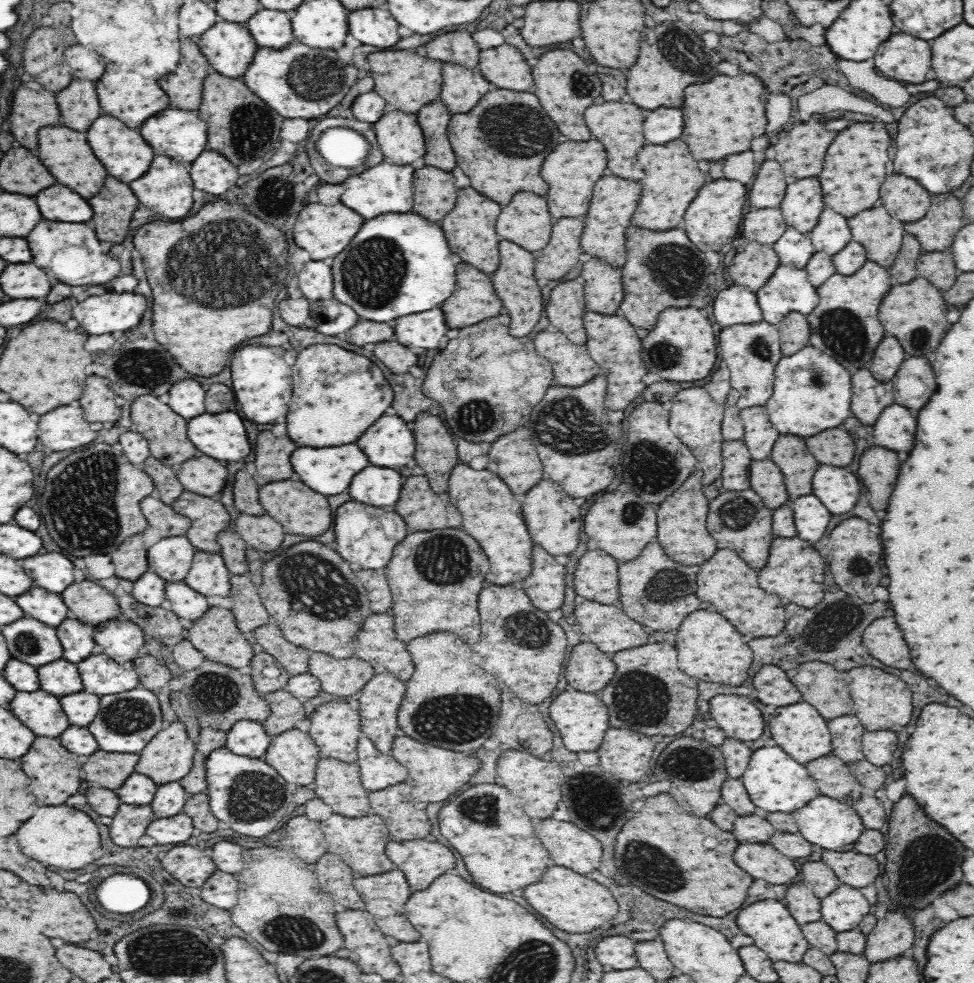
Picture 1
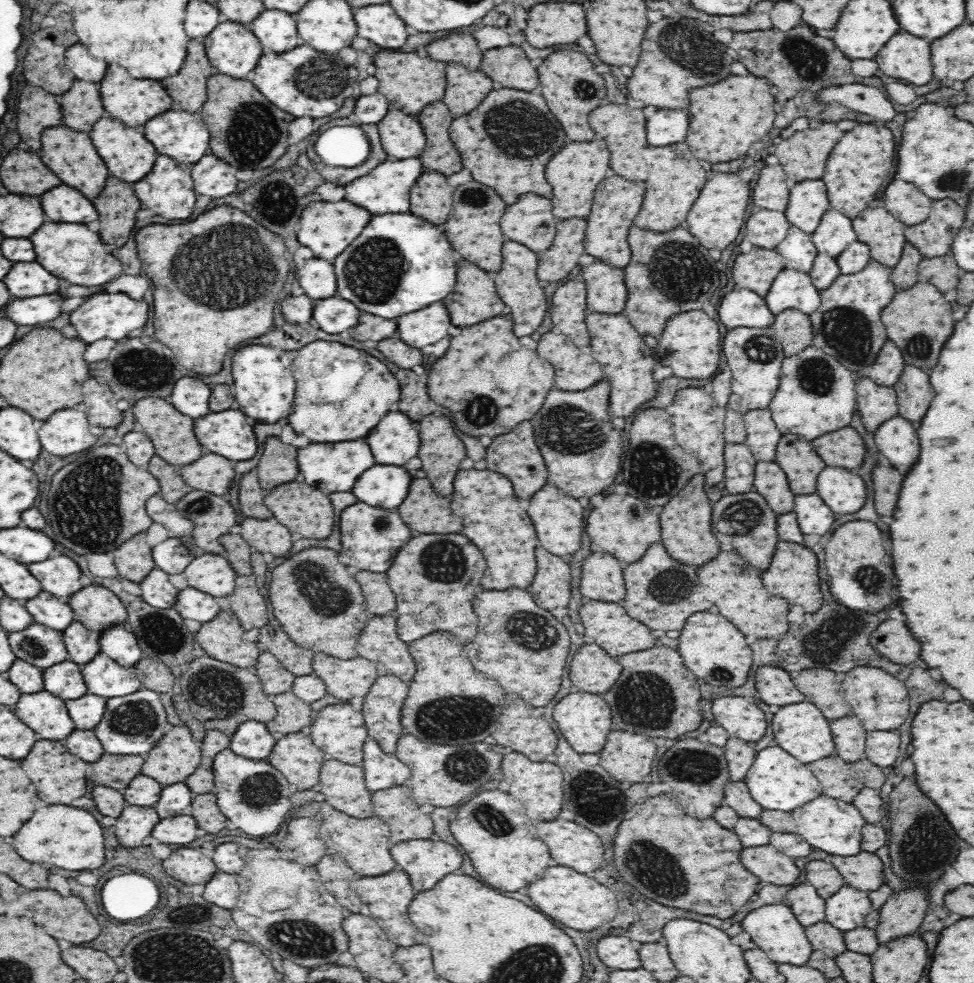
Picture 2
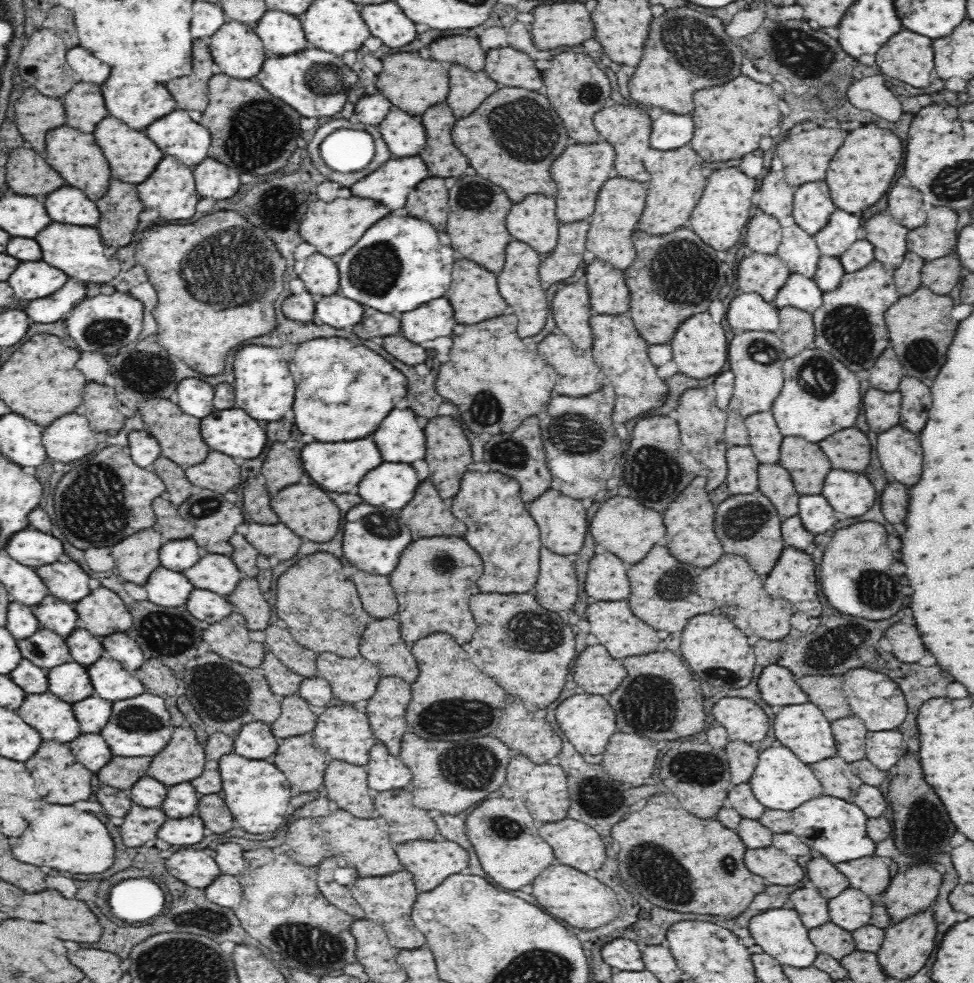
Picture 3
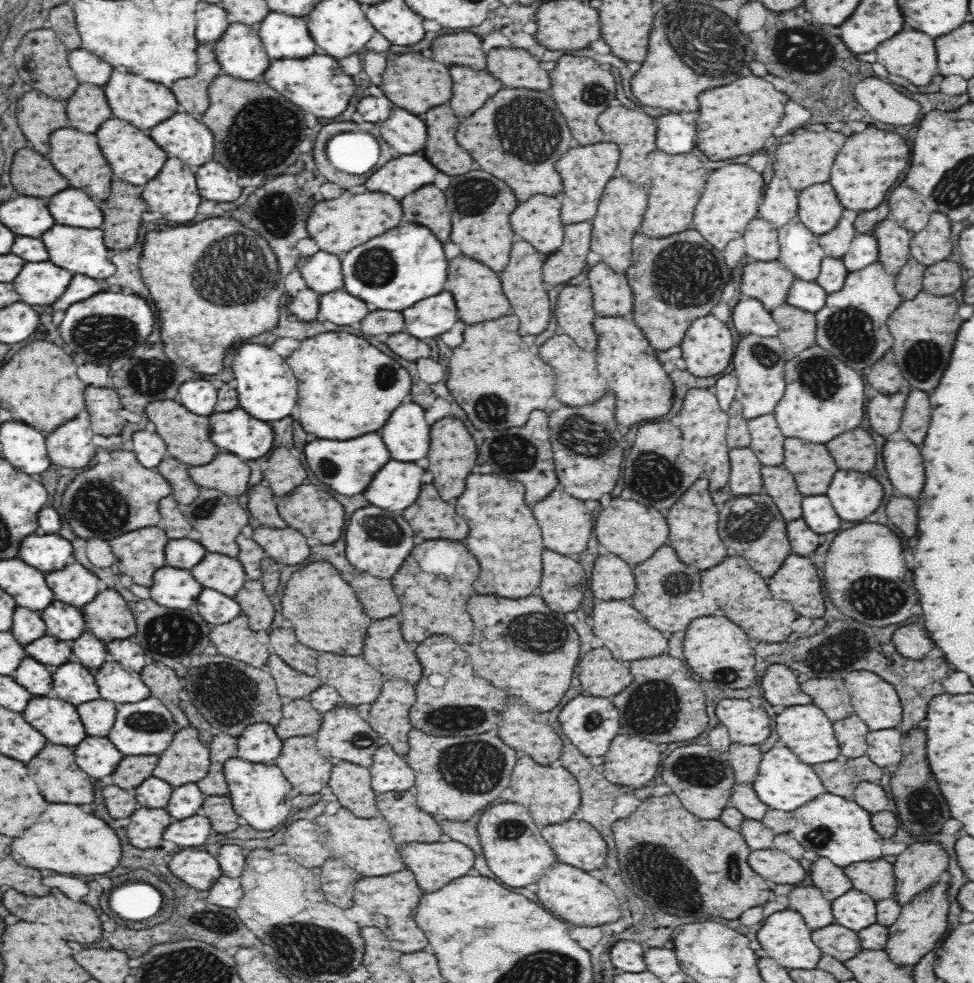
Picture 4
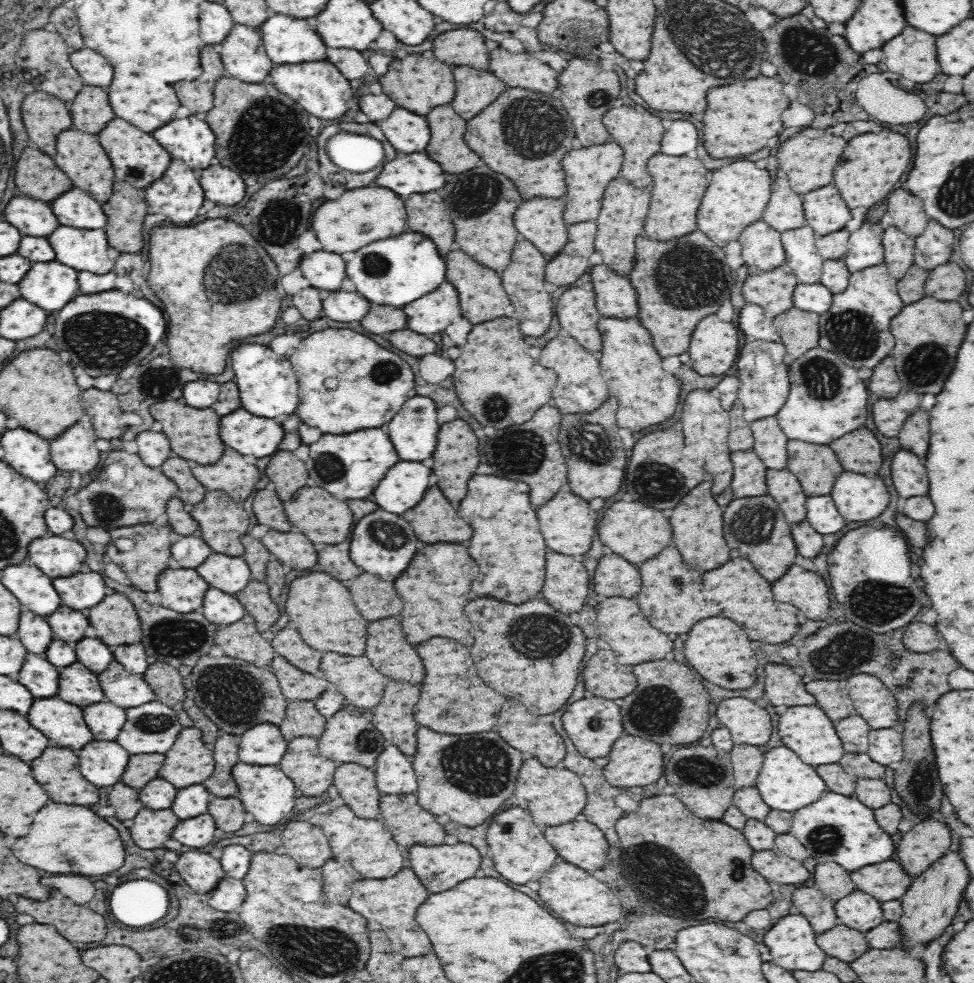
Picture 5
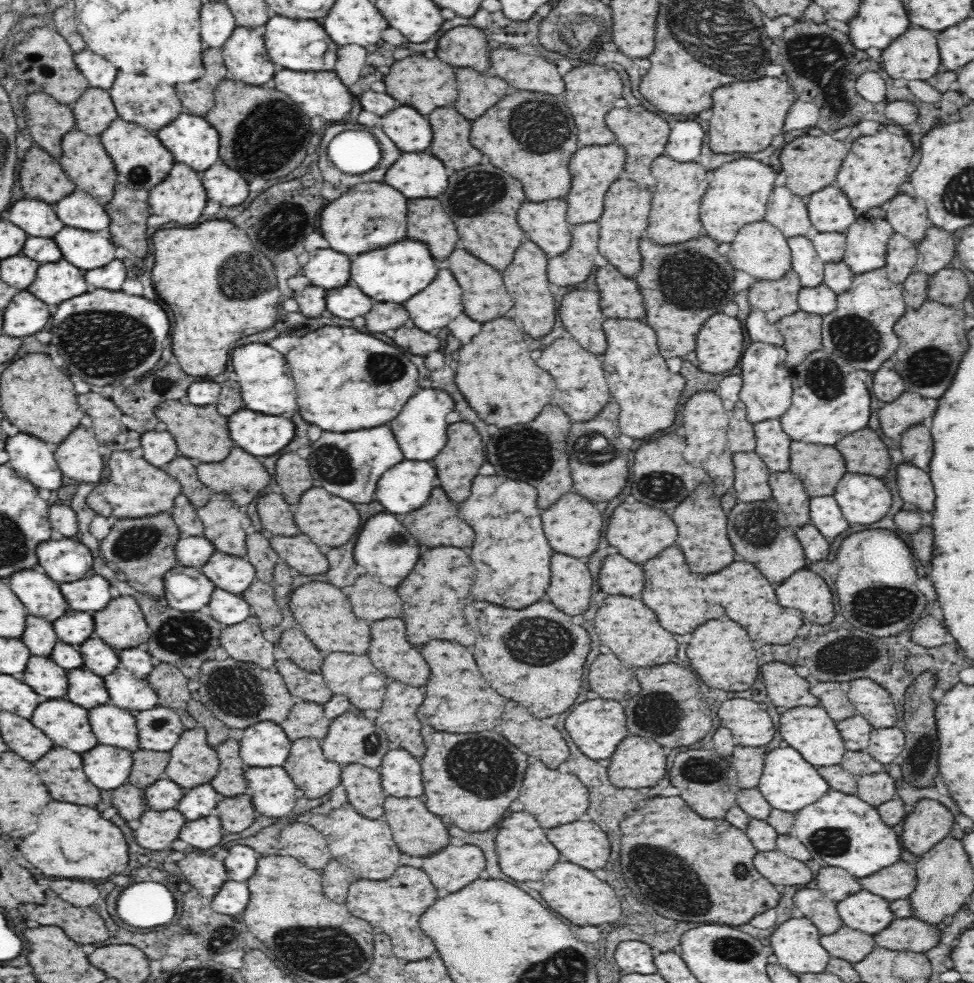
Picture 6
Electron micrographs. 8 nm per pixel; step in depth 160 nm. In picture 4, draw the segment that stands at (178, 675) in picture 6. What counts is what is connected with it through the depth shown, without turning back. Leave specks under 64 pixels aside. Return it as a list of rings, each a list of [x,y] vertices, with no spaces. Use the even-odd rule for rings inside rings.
[[[150,662],[139,672],[146,687],[150,689],[153,697],[164,703],[166,709],[172,714],[172,719],[180,728],[188,727],[186,714],[181,709],[178,692],[182,687],[178,683],[179,677],[175,670],[163,662]]]

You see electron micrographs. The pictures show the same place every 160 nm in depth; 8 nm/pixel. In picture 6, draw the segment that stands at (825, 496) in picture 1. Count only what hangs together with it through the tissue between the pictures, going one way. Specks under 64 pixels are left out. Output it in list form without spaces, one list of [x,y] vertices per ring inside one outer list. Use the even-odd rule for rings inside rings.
[[[844,474],[834,498],[850,525],[874,524],[884,518],[892,506],[892,496],[886,484],[866,474]]]

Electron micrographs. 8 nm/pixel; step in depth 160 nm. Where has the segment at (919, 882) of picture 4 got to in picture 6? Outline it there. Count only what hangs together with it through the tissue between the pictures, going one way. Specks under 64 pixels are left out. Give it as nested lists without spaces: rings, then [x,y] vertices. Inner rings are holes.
[[[922,800],[915,804],[913,812],[904,818],[902,844],[915,857],[922,857],[932,850],[940,840],[944,840],[952,830],[952,812],[934,800]]]

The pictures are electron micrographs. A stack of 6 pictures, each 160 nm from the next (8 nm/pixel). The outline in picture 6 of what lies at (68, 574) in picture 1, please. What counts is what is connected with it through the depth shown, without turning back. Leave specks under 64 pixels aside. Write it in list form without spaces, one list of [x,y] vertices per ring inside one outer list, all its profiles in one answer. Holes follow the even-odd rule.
[[[89,573],[78,581],[60,583],[60,592],[69,608],[93,614],[112,600],[110,586],[110,582],[104,577]]]

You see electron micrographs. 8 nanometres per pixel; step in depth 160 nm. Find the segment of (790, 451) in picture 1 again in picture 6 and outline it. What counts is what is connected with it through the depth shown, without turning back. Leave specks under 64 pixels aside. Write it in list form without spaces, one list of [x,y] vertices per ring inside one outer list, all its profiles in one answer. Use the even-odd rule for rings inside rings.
[[[792,442],[792,464],[790,464],[790,470],[804,482],[806,492],[812,498],[816,498],[820,494],[832,496],[836,484],[846,474],[846,462],[844,462],[842,454],[834,446],[812,446],[812,444],[804,444],[804,442]]]

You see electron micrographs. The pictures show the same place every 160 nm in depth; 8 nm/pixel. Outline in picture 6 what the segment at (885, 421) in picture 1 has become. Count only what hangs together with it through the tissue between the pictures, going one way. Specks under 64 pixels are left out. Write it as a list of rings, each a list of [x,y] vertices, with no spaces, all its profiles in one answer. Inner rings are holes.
[[[900,464],[896,468],[896,480],[900,486],[900,496],[906,502],[918,504],[922,510],[932,512],[934,510],[934,490],[930,476],[924,474],[924,470],[912,466],[912,464]]]

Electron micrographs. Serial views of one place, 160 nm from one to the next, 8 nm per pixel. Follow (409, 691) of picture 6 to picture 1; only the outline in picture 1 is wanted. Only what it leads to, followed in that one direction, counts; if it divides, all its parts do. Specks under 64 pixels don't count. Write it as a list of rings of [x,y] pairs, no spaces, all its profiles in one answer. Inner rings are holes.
[[[384,671],[376,674],[362,686],[359,690],[359,701],[357,711],[360,715],[360,726],[363,736],[368,737],[380,752],[390,752],[392,742],[400,734],[400,728],[397,724],[398,709],[406,692],[405,681],[394,678],[391,672]]]

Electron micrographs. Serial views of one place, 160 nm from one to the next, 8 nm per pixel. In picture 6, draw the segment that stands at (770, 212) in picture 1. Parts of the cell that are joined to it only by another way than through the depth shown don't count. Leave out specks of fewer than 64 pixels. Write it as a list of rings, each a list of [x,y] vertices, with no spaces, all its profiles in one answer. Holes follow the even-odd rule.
[[[766,219],[743,226],[734,237],[734,242],[731,242],[726,257],[735,269],[744,270],[756,280],[778,280],[791,269],[791,252],[787,238]]]

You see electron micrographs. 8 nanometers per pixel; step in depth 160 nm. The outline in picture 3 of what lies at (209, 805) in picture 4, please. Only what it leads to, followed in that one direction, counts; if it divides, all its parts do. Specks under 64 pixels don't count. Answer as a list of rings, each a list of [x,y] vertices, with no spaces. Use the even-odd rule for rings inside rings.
[[[221,793],[207,794],[198,802],[198,816],[204,820],[204,826],[213,834],[224,834],[232,828],[232,813],[224,804]]]

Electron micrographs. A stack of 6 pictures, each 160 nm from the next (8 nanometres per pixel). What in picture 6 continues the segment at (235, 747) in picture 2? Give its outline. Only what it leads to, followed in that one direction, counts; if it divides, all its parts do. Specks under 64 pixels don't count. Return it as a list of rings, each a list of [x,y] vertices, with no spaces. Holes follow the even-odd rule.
[[[257,722],[243,730],[240,756],[250,766],[280,766],[291,751],[291,740],[275,722]]]

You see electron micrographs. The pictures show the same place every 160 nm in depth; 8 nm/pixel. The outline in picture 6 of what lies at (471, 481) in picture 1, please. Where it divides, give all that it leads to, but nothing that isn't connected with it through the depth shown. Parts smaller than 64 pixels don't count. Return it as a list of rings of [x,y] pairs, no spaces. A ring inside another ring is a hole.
[[[476,476],[470,498],[460,504],[460,518],[464,518],[476,532],[470,552],[470,558],[478,564],[476,570],[480,574],[472,584],[476,600],[488,600],[498,606],[520,610],[544,596],[550,584],[550,558],[554,550],[542,532],[534,486],[500,476]]]

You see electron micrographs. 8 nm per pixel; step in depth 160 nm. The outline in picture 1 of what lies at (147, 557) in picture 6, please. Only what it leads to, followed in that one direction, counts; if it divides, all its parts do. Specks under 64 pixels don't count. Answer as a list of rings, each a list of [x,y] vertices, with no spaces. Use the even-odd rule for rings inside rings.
[[[138,533],[120,544],[111,556],[115,568],[115,576],[126,580],[138,580],[142,574],[149,570],[147,546],[143,533]]]

